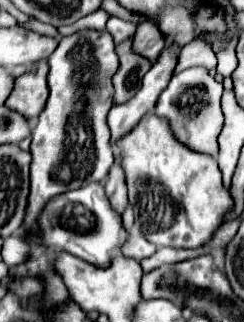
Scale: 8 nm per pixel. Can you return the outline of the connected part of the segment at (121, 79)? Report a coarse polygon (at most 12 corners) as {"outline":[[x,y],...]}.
{"outline":[[118,45],[120,67],[112,77],[114,105],[126,103],[150,61]]}

